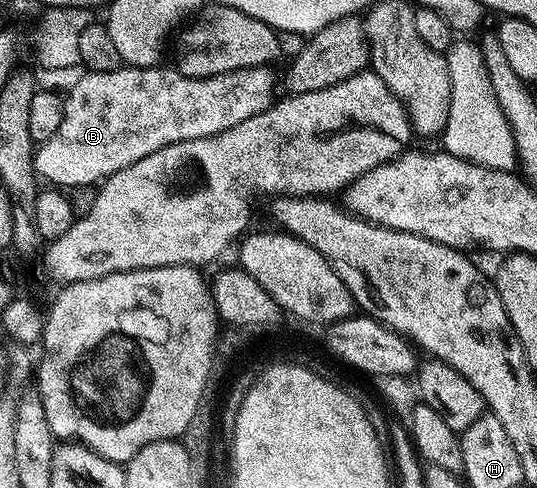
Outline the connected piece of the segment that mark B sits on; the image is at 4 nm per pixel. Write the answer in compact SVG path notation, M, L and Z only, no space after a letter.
M122 67L102 73L82 72L69 97L67 93L64 98L65 110L59 131L36 146L33 166L38 178L53 187L96 186L115 171L123 171L123 167L131 167L131 163L147 159L147 155L151 155L151 151L159 151L159 147L200 137L213 137L233 129L243 123L243 119L251 119L251 115L259 115L271 104L269 92L273 89L273 73L269 67L236 69L203 79L183 75L175 67L161 68Z

